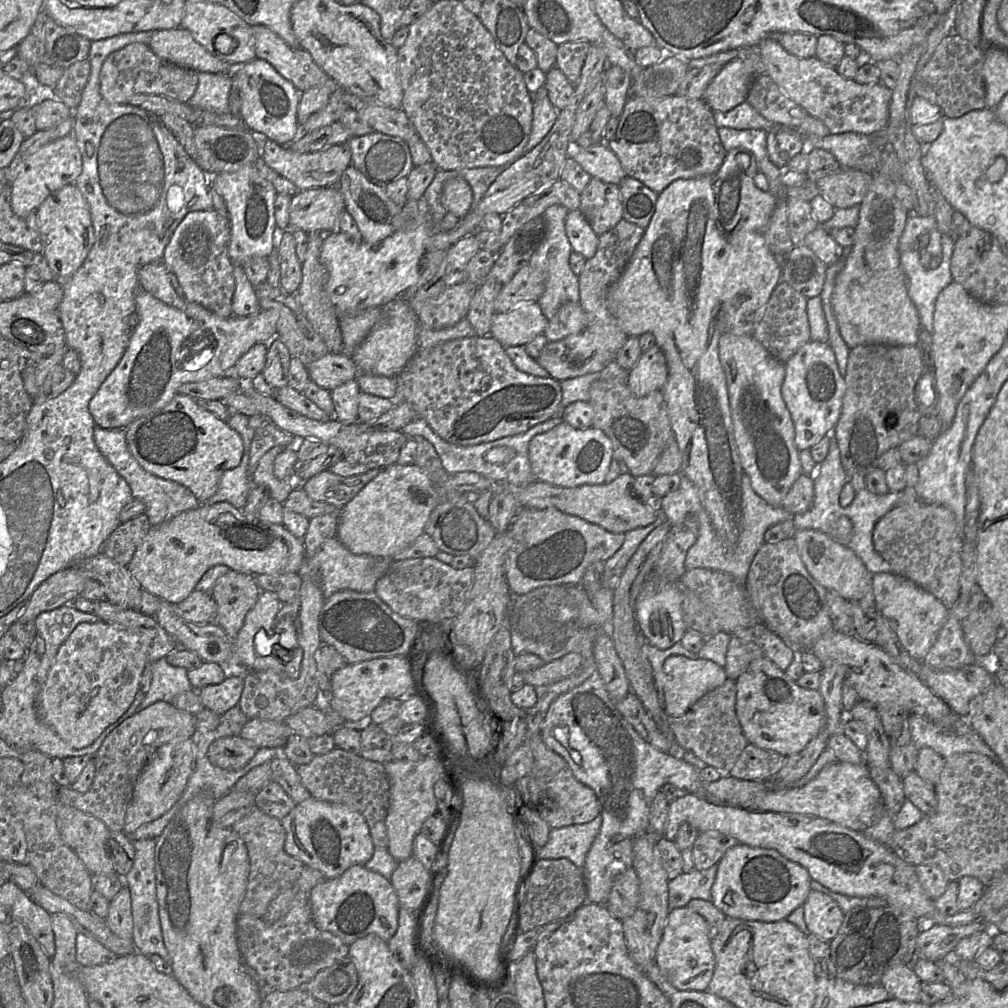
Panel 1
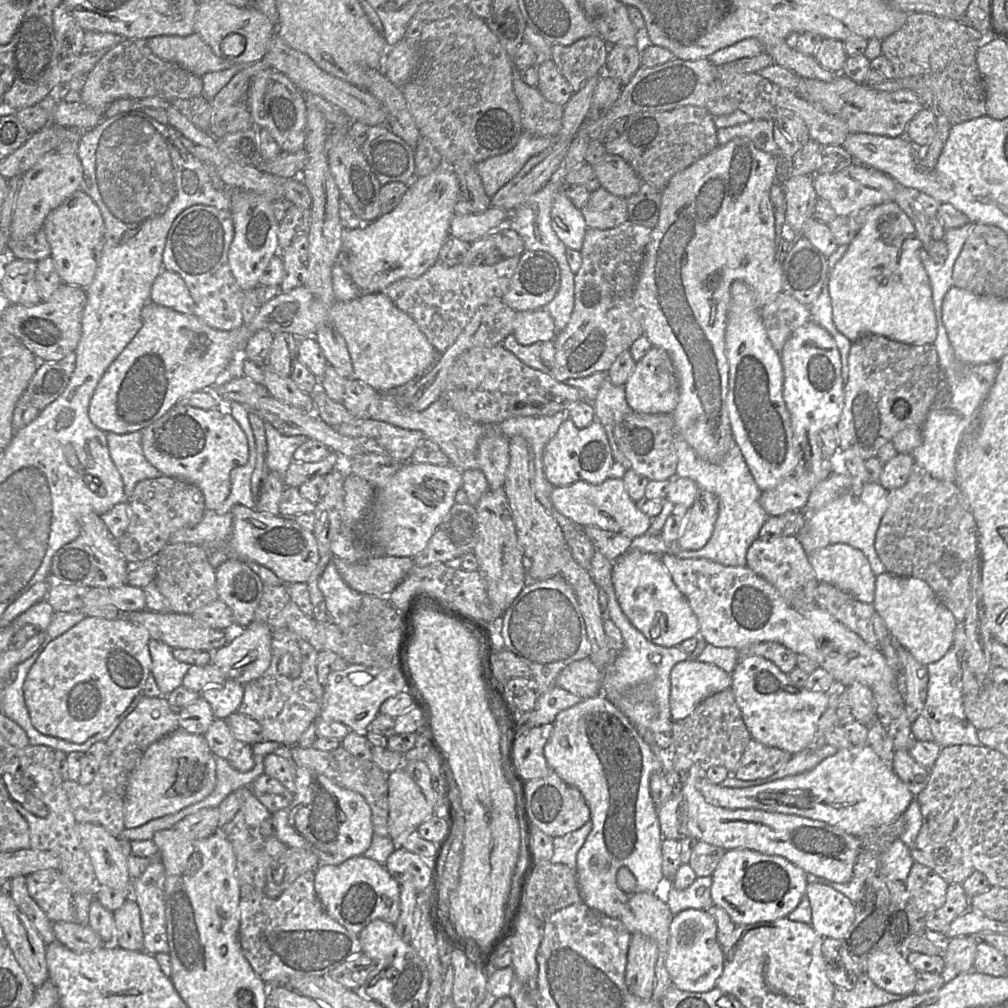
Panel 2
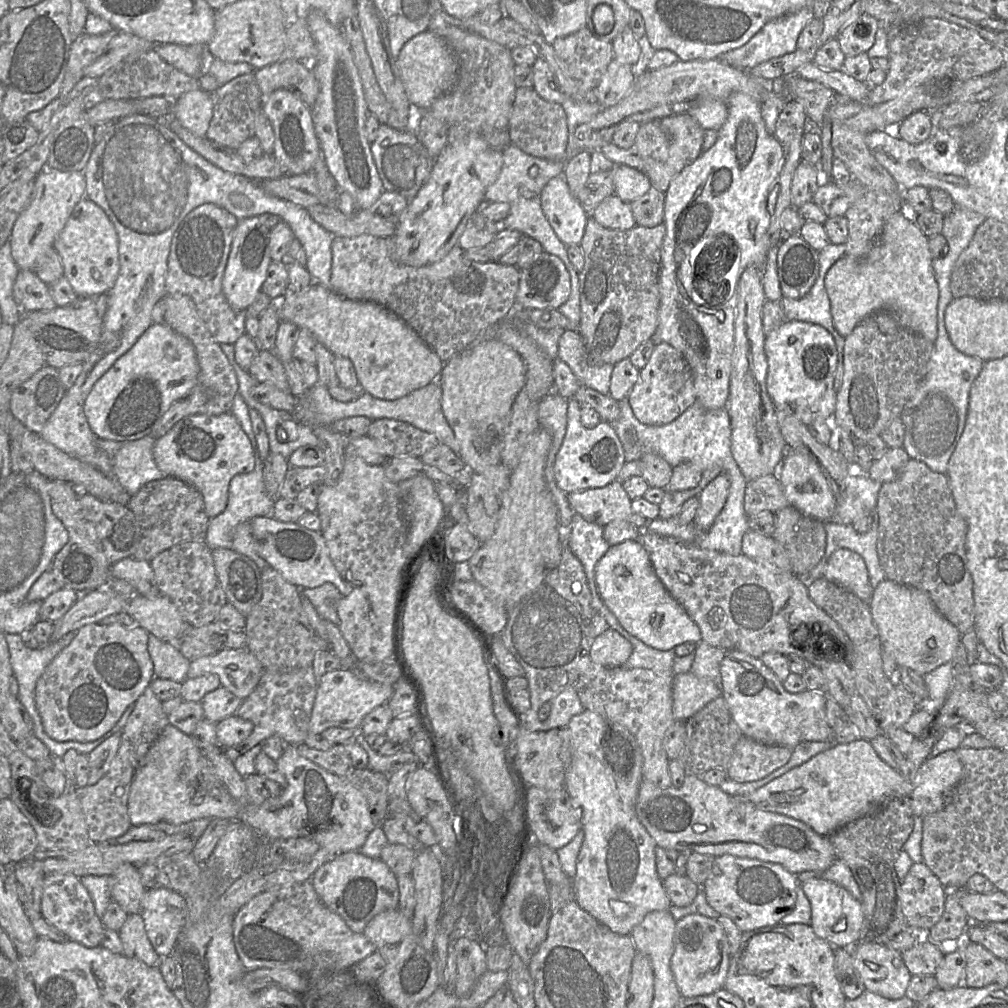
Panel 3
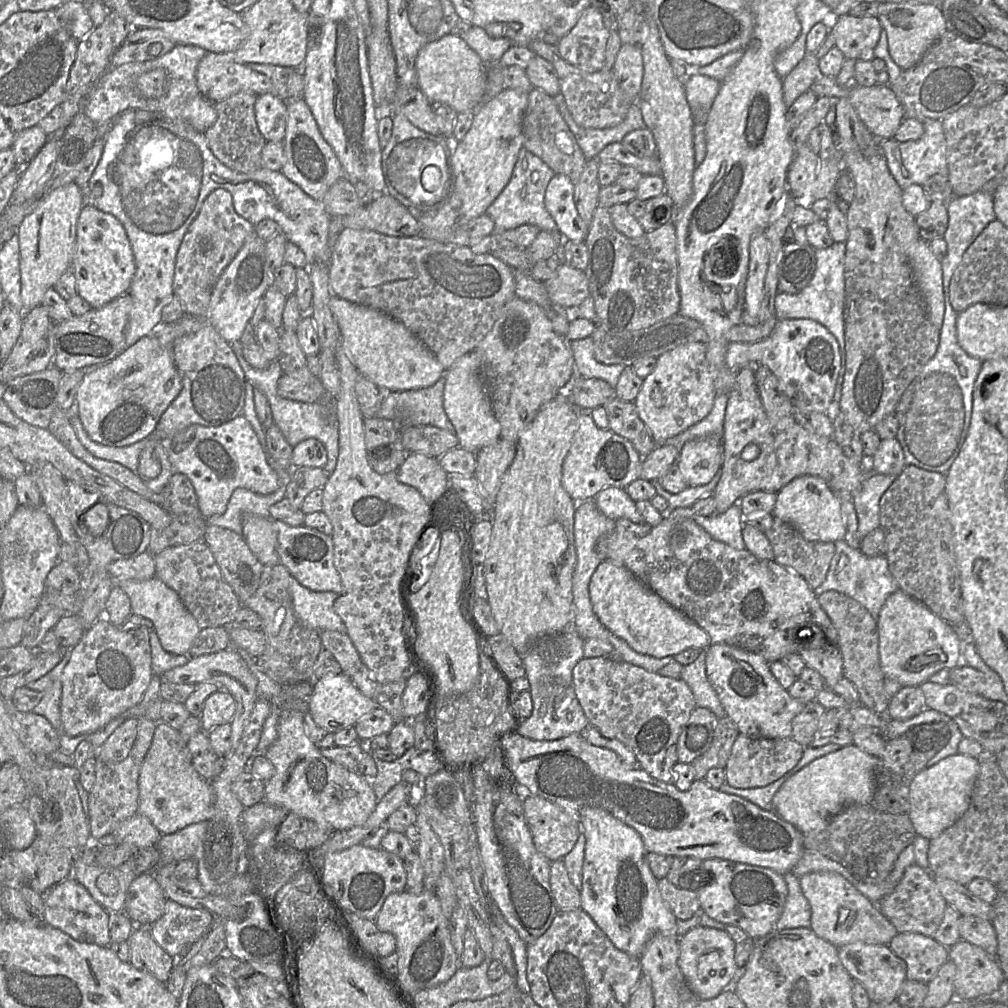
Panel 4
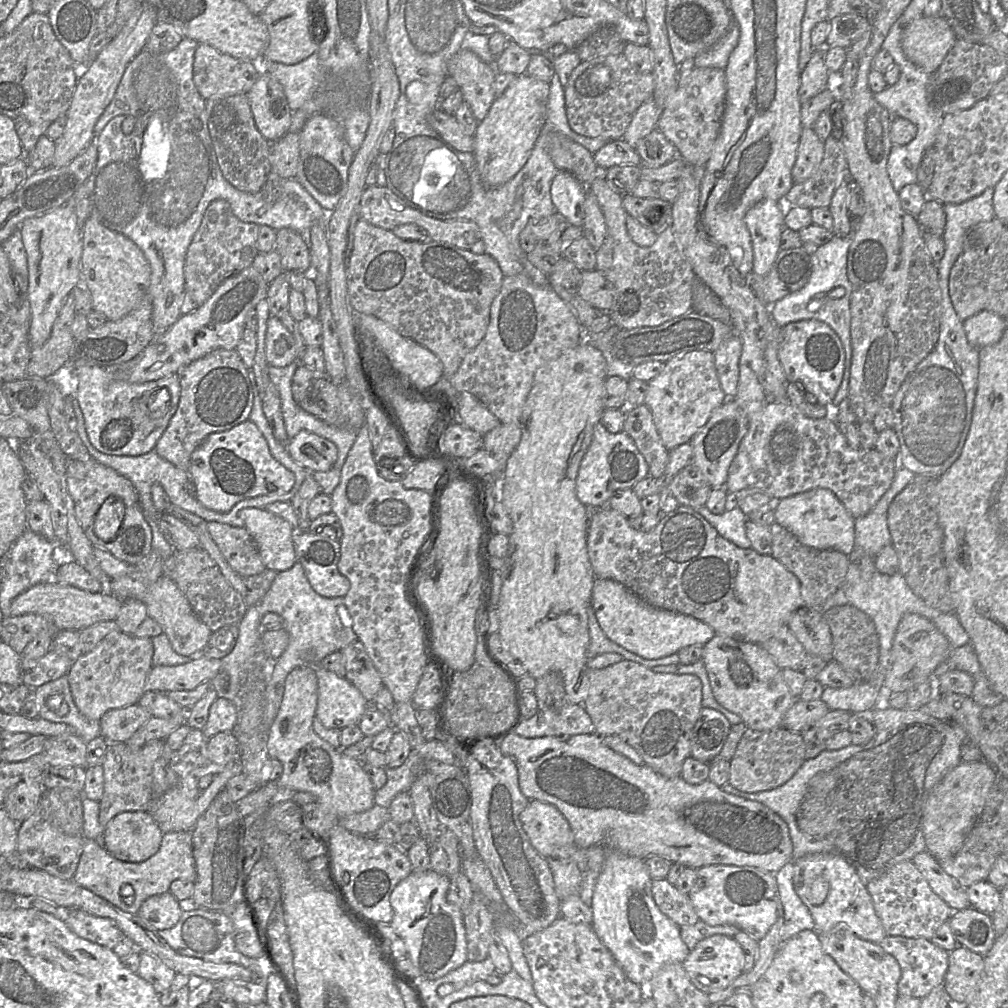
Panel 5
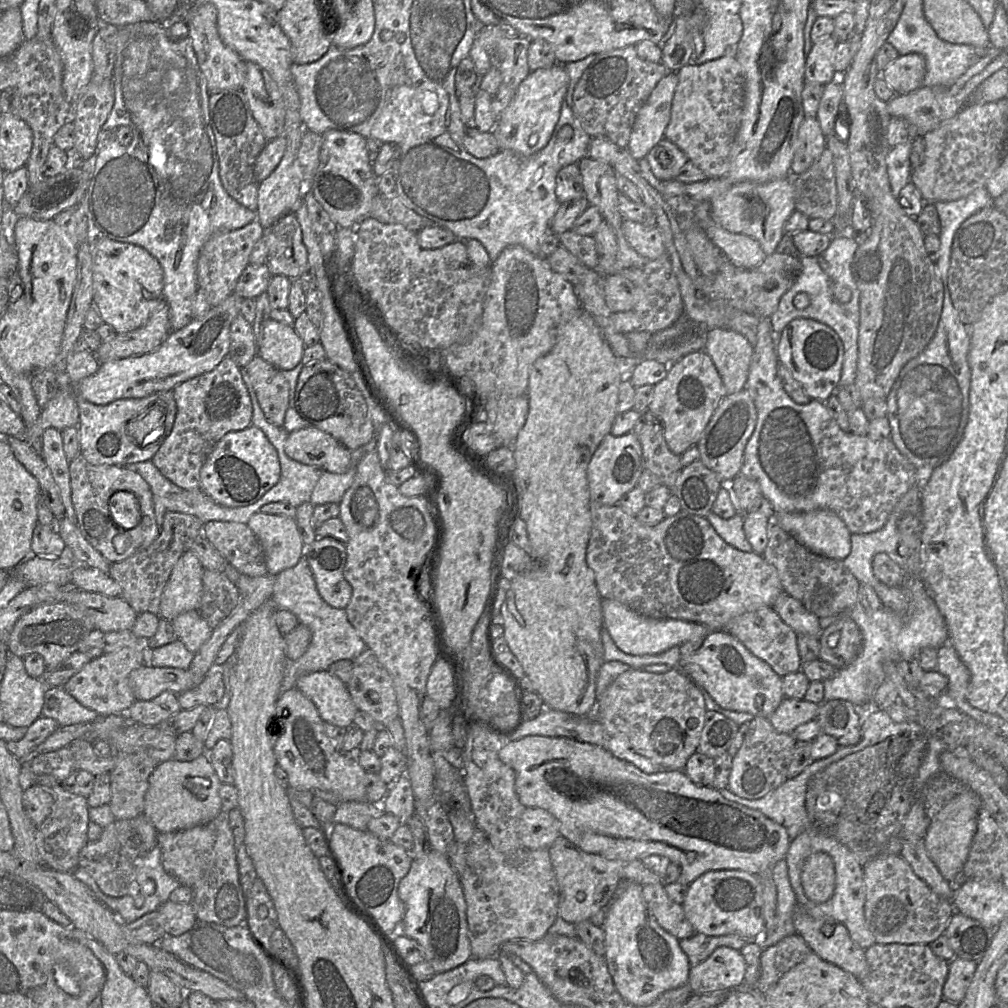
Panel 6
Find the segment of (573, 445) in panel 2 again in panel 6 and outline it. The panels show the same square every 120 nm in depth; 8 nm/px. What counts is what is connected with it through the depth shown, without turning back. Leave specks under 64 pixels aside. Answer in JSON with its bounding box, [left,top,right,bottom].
[587,431,643,506]

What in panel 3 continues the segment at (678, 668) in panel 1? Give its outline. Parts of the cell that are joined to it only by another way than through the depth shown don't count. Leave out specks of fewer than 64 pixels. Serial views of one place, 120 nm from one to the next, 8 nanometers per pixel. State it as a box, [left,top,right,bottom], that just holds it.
[672,671,722,721]

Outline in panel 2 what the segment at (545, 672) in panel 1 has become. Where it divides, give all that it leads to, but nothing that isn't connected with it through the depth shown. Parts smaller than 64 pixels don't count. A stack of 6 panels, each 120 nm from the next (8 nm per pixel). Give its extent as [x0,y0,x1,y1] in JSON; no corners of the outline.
[555,657,603,699]

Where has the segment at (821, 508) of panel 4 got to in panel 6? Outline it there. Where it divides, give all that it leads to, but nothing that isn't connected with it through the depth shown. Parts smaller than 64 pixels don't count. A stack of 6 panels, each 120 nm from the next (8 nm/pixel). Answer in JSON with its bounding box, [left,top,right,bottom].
[773,511,851,561]

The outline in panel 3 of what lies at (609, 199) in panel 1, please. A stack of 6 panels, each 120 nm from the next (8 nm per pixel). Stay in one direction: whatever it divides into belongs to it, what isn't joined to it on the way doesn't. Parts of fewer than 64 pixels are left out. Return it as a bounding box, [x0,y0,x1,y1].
[589,194,637,231]

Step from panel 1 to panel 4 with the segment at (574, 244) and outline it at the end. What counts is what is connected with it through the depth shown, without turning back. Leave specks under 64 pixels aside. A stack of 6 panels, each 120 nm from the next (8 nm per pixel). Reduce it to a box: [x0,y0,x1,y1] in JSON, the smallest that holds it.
[544,174,589,242]

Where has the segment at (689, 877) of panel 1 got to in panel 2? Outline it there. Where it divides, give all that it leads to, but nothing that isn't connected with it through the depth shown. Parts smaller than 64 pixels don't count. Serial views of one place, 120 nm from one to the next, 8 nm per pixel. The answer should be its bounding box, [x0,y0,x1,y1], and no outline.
[662,876,714,915]

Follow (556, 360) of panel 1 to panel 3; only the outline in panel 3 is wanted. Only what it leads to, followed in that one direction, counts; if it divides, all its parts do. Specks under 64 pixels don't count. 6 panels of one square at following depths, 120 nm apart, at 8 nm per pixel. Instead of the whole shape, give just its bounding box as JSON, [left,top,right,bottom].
[577,216,665,365]

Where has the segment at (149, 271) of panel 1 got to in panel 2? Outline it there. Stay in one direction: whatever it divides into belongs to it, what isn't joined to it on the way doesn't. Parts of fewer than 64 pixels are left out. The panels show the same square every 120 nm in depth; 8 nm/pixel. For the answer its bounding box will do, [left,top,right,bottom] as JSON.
[150,270,194,314]

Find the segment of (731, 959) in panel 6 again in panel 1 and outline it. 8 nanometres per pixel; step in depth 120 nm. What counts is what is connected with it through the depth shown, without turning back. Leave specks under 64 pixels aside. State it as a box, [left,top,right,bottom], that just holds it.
[656,907,715,991]

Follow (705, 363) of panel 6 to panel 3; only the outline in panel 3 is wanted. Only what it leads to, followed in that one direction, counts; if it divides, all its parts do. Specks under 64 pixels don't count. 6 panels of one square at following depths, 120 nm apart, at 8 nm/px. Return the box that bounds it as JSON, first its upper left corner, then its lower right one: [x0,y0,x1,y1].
[627,343,697,426]

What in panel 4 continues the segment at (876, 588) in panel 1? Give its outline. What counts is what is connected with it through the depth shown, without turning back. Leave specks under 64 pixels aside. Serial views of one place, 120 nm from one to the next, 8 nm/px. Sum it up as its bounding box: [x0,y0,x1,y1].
[878,589,962,687]

